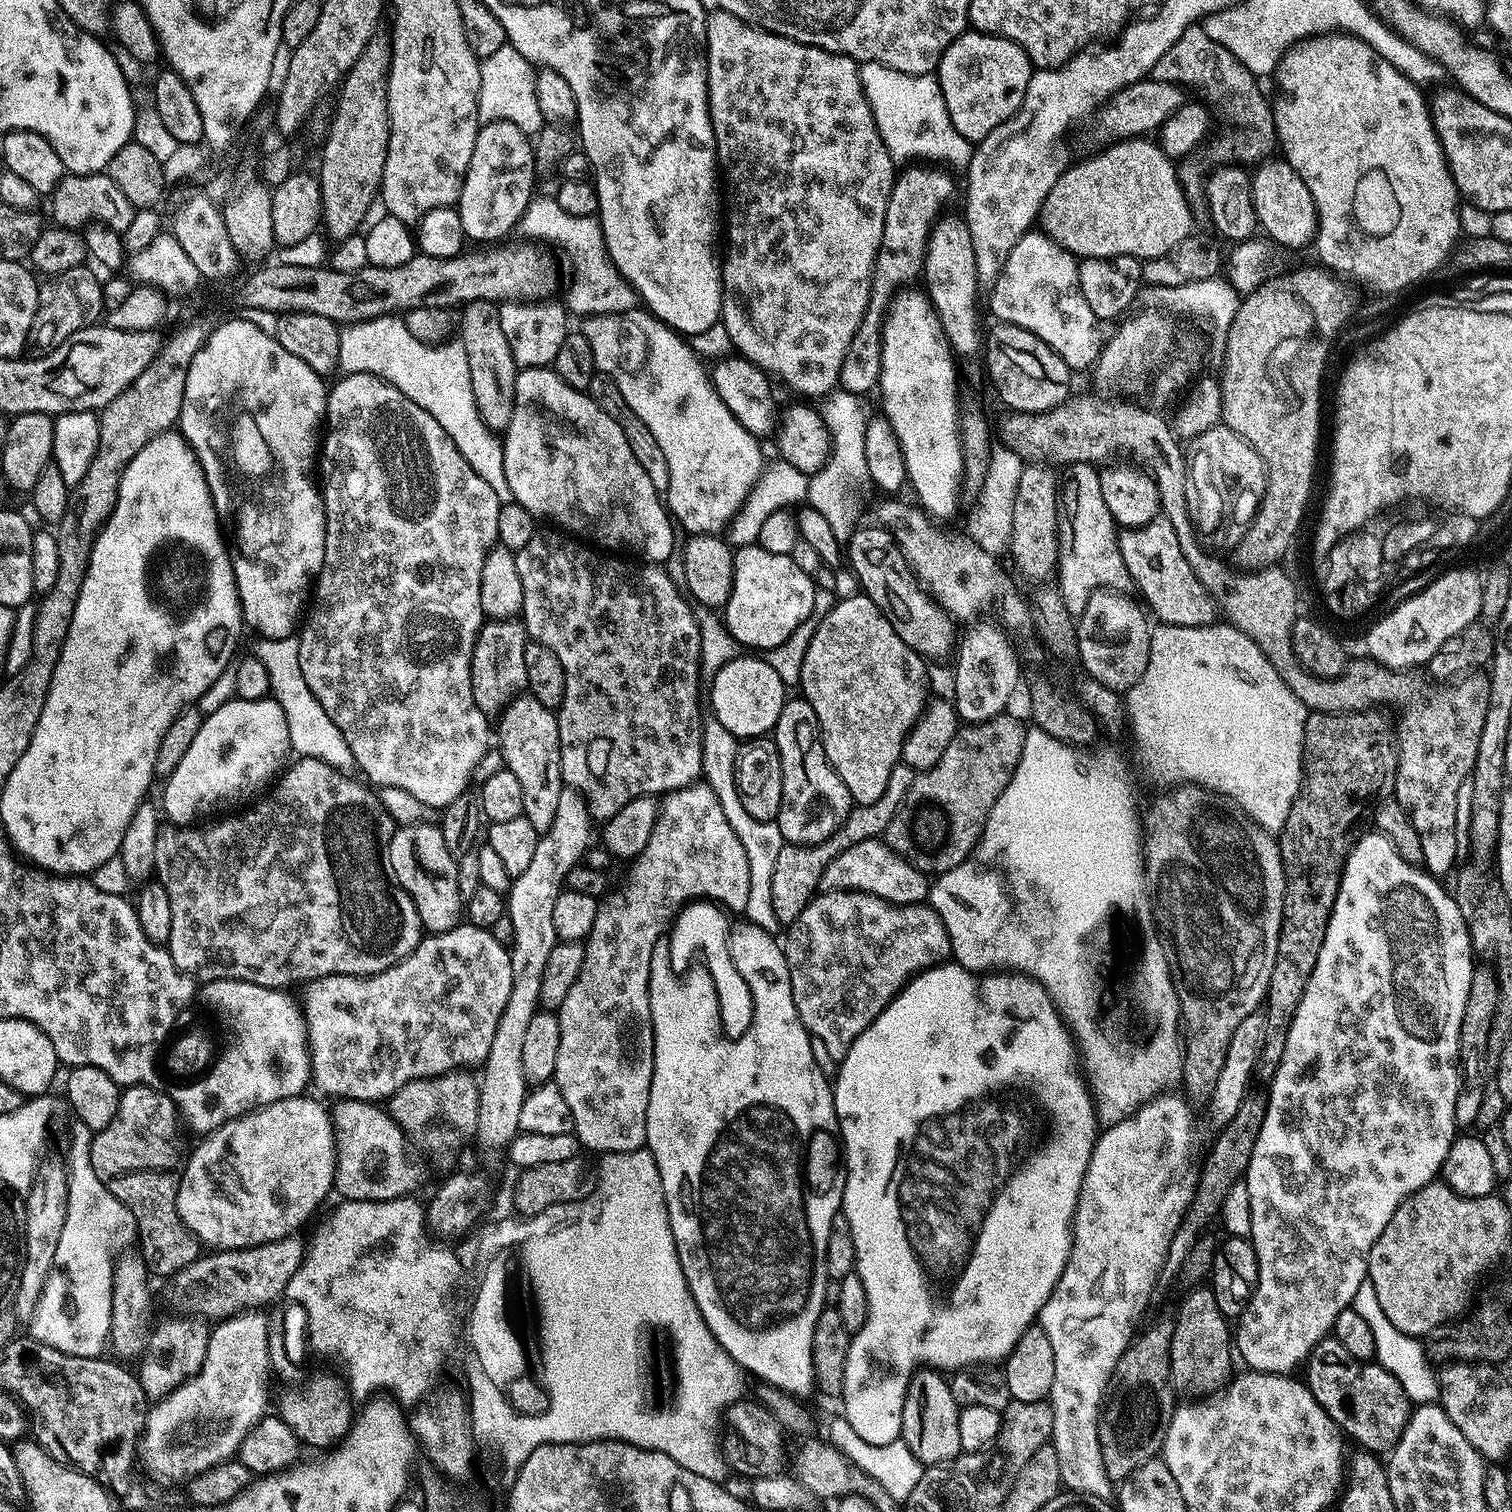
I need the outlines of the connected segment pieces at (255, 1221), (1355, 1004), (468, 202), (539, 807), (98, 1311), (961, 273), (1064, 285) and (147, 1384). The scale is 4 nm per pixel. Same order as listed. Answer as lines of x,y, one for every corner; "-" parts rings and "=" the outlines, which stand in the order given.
307,1095
291,1096
285,1100
279,1100
273,1104
267,1104
265,1108
257,1108
255,1112
249,1112
246,1116
239,1116
237,1120
231,1120
207,1133
204,1140
192,1152
188,1165
184,1164
180,1173
180,1185
178,1186
178,1214
188,1231
200,1241
201,1245
212,1250
235,1250
238,1248
254,1248
260,1244
270,1244
275,1240
281,1240
284,1236
291,1236
312,1216
312,1211
327,1198
328,1192
333,1191
332,1176
336,1173
336,1143
332,1134
332,1121
327,1107
323,1108
319,1099
307,1100
=
1369,832
1369,836
1351,845
1348,859
1344,861
1344,873
1340,879
1338,898
1326,926
1326,938
1318,954
1314,974
1310,974
1310,982
1306,982
1302,1002
1298,1002
1294,1022
1290,1022
1290,1034
1286,1034
1286,1051
1267,1089
1268,1109
1246,1167
1248,1177
1242,1180
1250,1202
1250,1239
1258,1254
1258,1282
1252,1291
1251,1302
1238,1317
1240,1329
1234,1332
1234,1348
1239,1359
1241,1356
1253,1372
1291,1373
1296,1370
1292,1368
1299,1364
1301,1367
1316,1344
1335,1329
1338,1314
1349,1308
1358,1293
1358,1286
1368,1279
1368,1255
1374,1242
1378,1242
1382,1230
1386,1230
1386,1222
1394,1218
1394,1210
1398,1210
1406,1197
1422,1190
1441,1175
1446,1154
1458,1135
1454,1114
1458,1090
1462,1086
1458,1067
1458,1038
1474,967
1472,939
1468,936
1468,927
1455,895
1449,889
1447,892
1437,877
1406,862
1402,854
1398,854
1398,850
1394,850
1394,846
1390,846
1388,839
1379,832
=
495,120
481,127
458,201
464,234
469,241
500,240
519,225
528,203
534,199
532,187
538,184
533,147
529,133
518,130
512,122
=
526,694
511,705
504,718
500,724
500,748
508,763
505,764
507,771
512,772
522,785
523,816
530,822
530,826
534,826
536,832
543,834
550,830
554,814
558,814
558,798
562,798
562,790
566,786
560,761
556,712
=
68,1152
68,1160
76,1160
76,1168
68,1168
68,1194
66,1223
62,1226
62,1238
58,1238
58,1251
55,1264
41,1290
40,1300
33,1309
30,1323
32,1339
46,1346
54,1346
71,1356
100,1356
102,1348
109,1343
111,1330
111,1288
112,1288
112,1257
113,1253
106,1247
106,1236
100,1232
102,1222
117,1224
126,1214
127,1208
120,1200
109,1192
105,1179
94,1172
90,1154
=
941,215
928,233
928,246
924,250
923,287
935,308
940,326
949,345
957,351
971,346
976,340
976,267
974,266
974,242
970,242
970,230
963,215
=
1029,230
1005,258
998,278
990,289
992,297
988,300
997,321
1030,330
1030,334
1042,338
1042,342
1050,345
1073,370
1094,365
1102,347
1101,341
1096,341
1097,318
1090,306
1086,306
1086,298
1082,298
1082,290
1078,286
1077,263
1077,257
1055,244
1043,232
=
199,1318
183,1319
170,1320
160,1325
152,1338
150,1337
150,1345
139,1361
141,1364
138,1367
138,1379
149,1401
167,1399
176,1388
196,1377
204,1365
208,1353
209,1325

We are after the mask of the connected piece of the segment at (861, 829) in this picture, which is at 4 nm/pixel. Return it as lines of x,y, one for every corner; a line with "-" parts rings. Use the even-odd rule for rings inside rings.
898,763
890,774
890,782
886,782
886,790
882,790
882,798
873,804
862,804
853,807
852,812
845,820
843,827
826,838
821,844
789,844
785,843
775,860
774,874
771,875
771,893
773,894
773,908
776,920
780,926
794,923
806,910
806,906
817,895
820,888
820,879
830,862
842,854
842,850
850,850
863,840
879,837
890,826
890,822
904,803
910,786
916,781
917,773
912,771
906,763

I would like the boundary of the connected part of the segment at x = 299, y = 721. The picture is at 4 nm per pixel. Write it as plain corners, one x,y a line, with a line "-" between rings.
270,658
264,660
264,665
266,670
272,673
271,695
276,703
282,706
282,710
286,714
286,726
290,730
292,752
301,757
318,758
341,770
351,769
354,761
350,746
346,746
346,740
342,738
338,726
334,726
334,722
328,717
326,710
322,710
322,706
314,698
310,686
306,686
304,675
299,670
293,671
292,669
292,676
290,669
275,664

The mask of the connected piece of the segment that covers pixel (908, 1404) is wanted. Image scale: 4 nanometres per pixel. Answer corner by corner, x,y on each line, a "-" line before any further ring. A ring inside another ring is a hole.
920,1370
908,1383
906,1398
900,1413
902,1426
900,1435
906,1442
908,1452
918,1458
925,1466
939,1466
949,1463
961,1455
960,1439
958,1438
958,1418
960,1405
954,1402
951,1383
943,1380
936,1370

